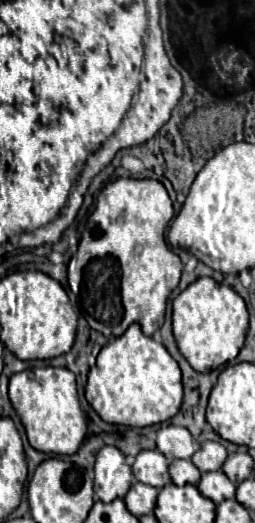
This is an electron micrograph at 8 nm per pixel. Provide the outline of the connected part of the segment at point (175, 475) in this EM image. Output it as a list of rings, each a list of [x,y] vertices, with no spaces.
[[[172,460],[170,462],[170,478],[176,486],[198,484],[200,482],[200,470],[192,464],[192,460]]]

